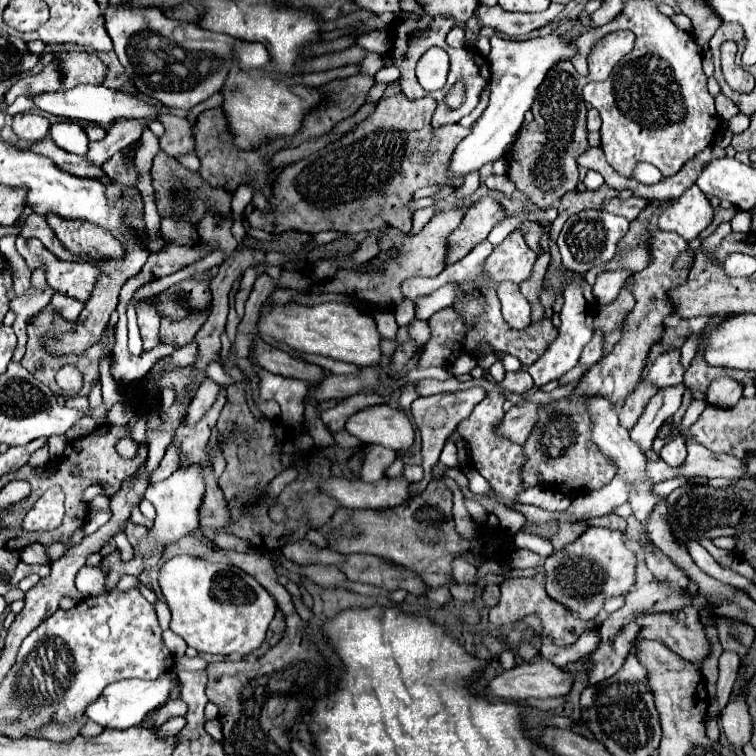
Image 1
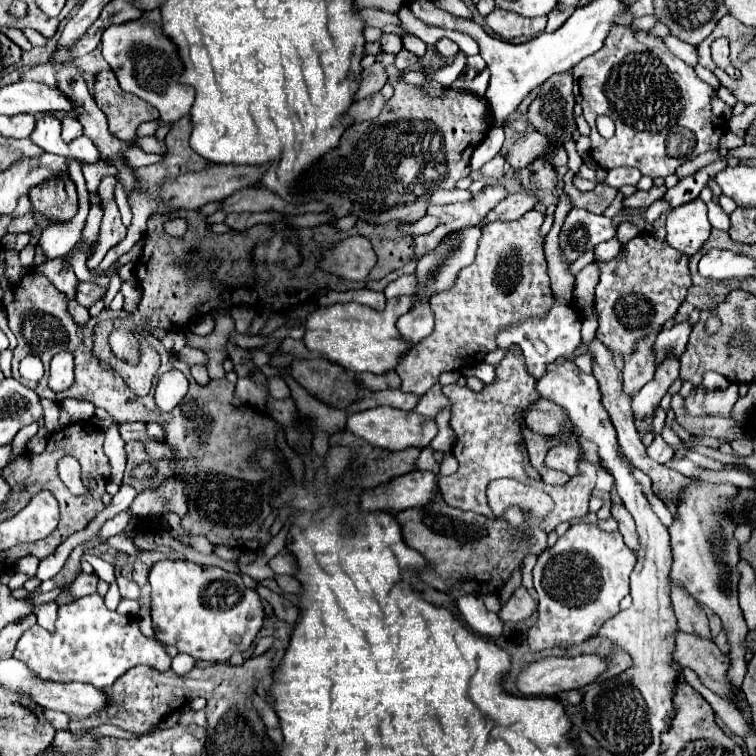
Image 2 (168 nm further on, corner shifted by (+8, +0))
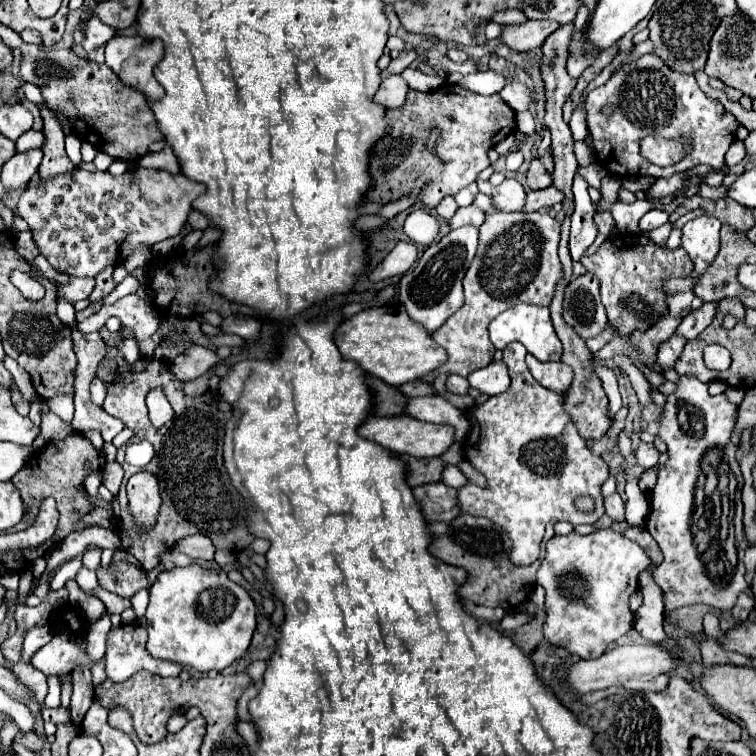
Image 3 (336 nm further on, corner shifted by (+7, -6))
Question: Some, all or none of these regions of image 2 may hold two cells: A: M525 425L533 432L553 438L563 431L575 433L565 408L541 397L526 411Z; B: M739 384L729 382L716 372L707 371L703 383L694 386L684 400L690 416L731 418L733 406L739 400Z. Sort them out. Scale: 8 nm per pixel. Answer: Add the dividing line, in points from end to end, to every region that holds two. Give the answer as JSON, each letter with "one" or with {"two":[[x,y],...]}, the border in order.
{"A":"one","B":{"two":[[703,383],[707,389],[723,389],[731,383]]}}

